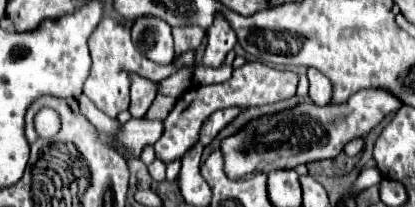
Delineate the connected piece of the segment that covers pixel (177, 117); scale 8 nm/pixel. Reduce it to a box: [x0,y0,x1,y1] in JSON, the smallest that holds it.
[157,60,297,164]

